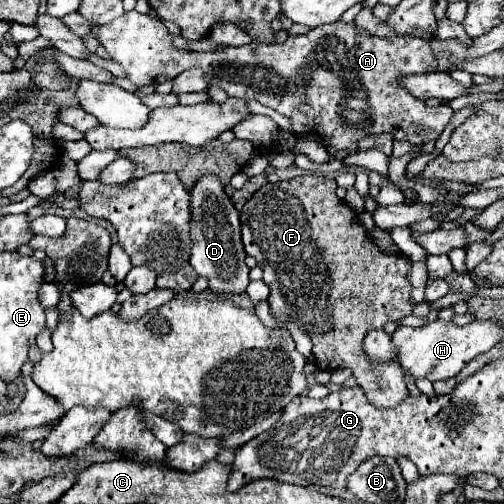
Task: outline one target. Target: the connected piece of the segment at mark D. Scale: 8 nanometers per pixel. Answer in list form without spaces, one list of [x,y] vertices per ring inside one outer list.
[[[212,173],[200,177],[192,189],[190,189],[190,265],[196,269],[198,275],[208,277],[210,281],[210,289],[216,293],[244,293],[246,285],[248,285],[248,267],[244,265],[244,247],[242,247],[242,239],[240,239],[240,213],[234,207],[232,199],[226,195],[224,185],[220,183],[220,179]]]

